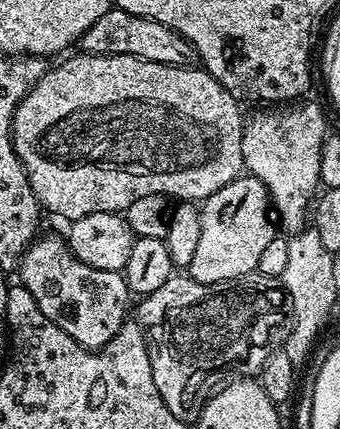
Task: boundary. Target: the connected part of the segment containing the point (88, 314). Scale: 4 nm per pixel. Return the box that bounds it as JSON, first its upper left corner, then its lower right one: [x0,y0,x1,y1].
[18,236,130,350]

